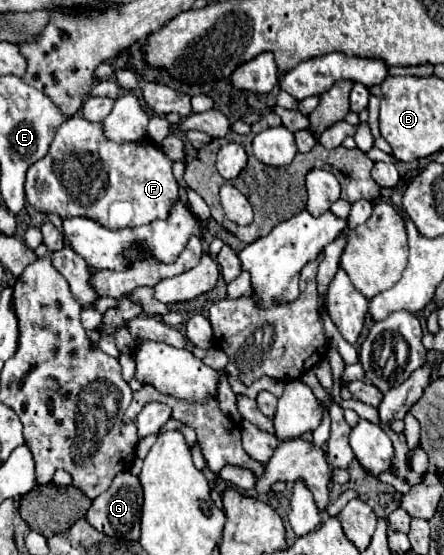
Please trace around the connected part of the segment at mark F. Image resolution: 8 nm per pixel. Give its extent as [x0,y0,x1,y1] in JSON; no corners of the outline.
[25,116,179,230]

